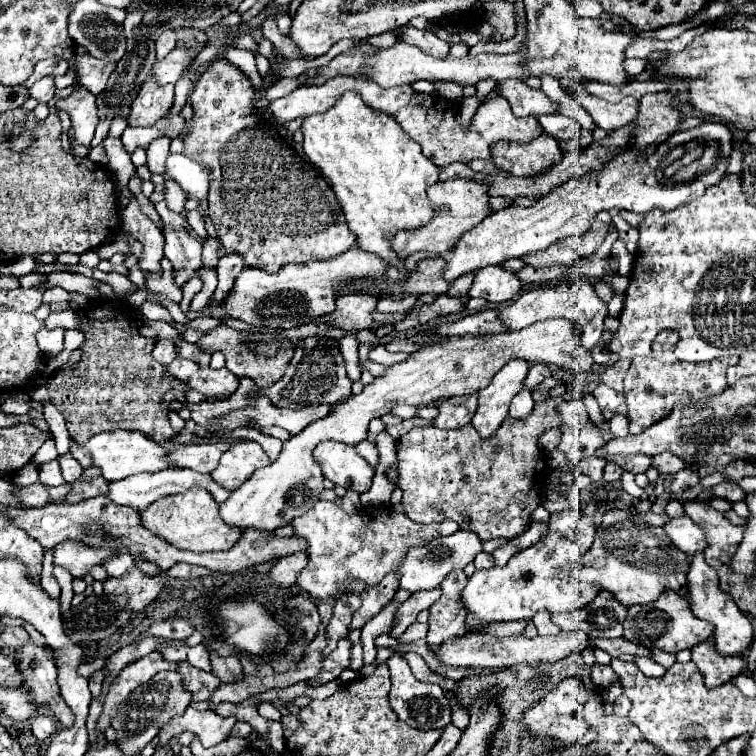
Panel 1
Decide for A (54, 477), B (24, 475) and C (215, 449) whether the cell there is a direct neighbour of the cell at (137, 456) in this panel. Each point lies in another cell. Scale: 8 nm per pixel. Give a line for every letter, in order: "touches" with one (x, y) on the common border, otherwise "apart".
A: apart
B: apart
C: touches (169, 458)

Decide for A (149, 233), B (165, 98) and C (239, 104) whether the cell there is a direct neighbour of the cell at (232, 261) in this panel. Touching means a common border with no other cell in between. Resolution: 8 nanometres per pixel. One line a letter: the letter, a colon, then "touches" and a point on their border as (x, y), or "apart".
A: apart
B: apart
C: touches (240, 255)

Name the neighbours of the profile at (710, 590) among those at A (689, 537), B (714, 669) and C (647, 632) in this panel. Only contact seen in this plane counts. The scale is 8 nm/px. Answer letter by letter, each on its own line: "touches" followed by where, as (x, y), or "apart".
A: touches (695, 553)
B: touches (725, 655)
C: touches (699, 617)

